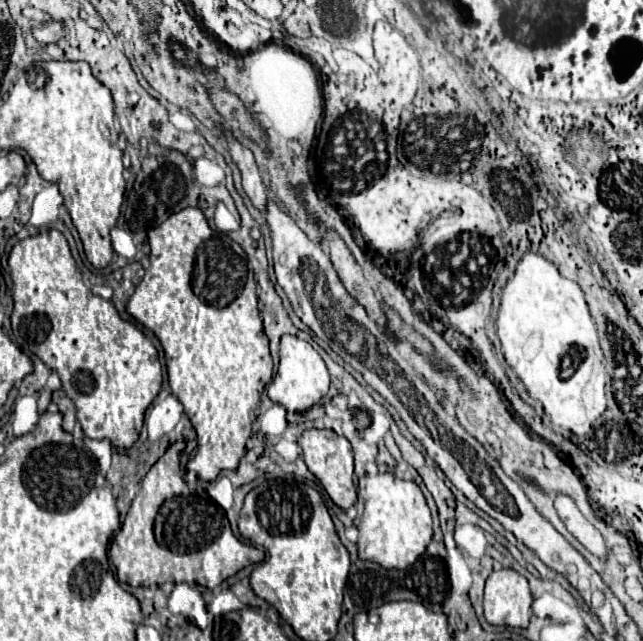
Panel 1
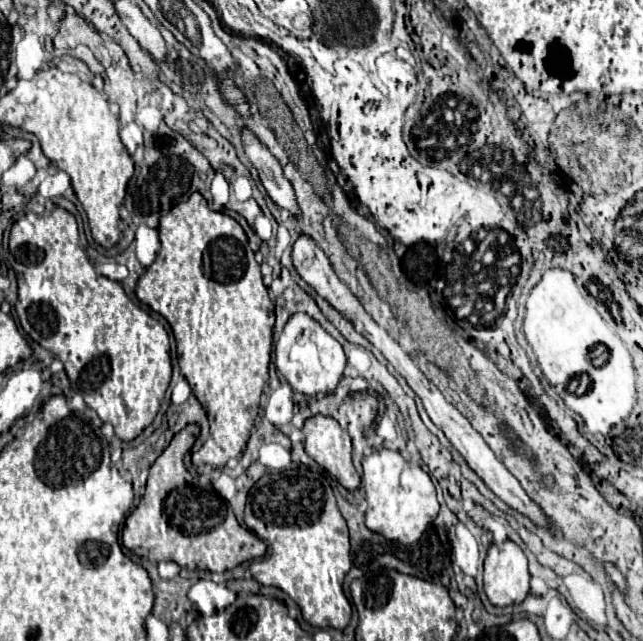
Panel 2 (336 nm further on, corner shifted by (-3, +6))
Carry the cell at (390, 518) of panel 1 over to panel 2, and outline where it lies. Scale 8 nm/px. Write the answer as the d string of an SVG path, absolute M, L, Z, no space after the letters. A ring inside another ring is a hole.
M381 449L363 459L363 485L367 491L365 525L401 545L411 545L421 539L429 523L439 513L439 501L431 477L415 463L405 461L397 451Z

